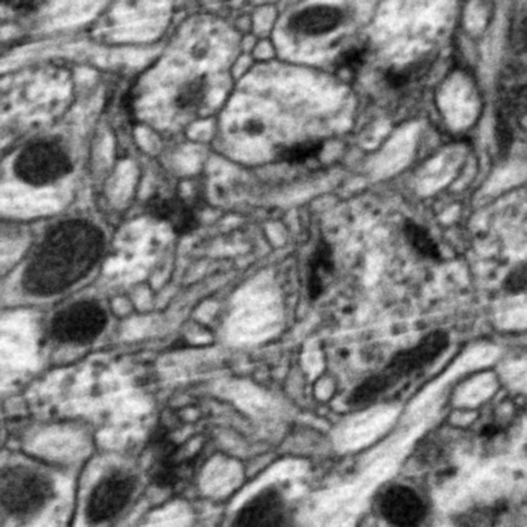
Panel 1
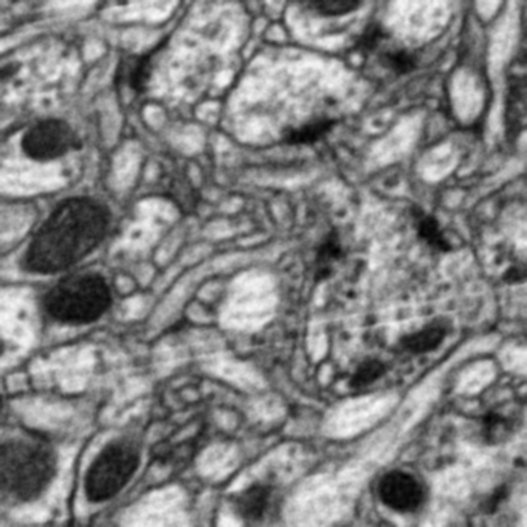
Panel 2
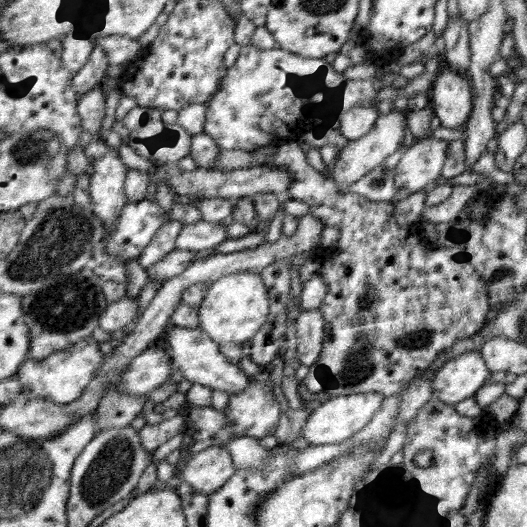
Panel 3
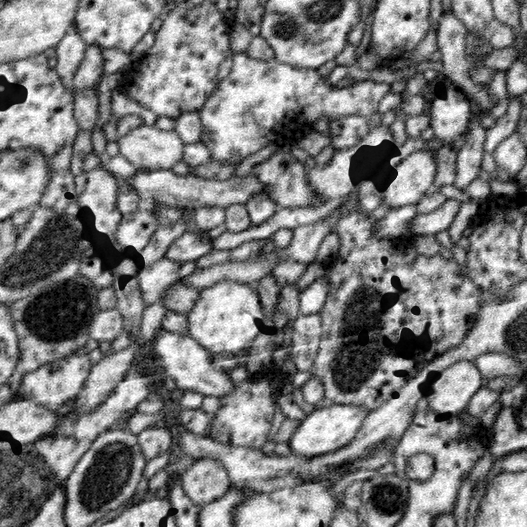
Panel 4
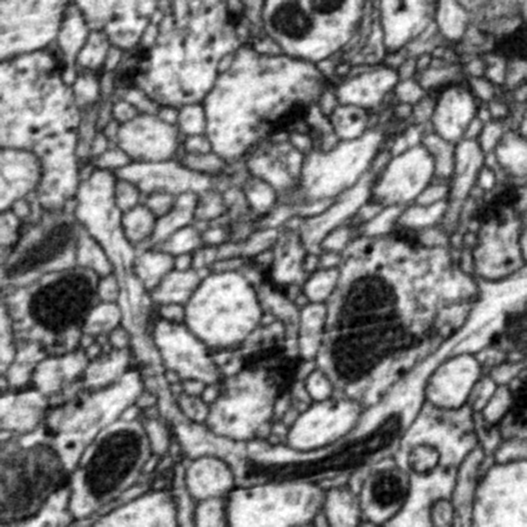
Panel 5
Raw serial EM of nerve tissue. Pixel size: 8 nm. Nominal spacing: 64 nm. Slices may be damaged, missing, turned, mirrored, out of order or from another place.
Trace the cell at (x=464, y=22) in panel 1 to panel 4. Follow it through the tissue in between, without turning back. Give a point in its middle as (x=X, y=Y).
(x=470, y=3)

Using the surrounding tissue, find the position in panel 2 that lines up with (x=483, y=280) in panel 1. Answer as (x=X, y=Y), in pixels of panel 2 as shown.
(x=489, y=267)

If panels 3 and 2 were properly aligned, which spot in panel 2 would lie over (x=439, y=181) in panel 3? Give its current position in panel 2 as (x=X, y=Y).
(x=452, y=182)

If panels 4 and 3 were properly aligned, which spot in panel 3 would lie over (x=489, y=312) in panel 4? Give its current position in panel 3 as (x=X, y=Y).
(x=493, y=304)

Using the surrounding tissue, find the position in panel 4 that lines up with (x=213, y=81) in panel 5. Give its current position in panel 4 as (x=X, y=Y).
(x=209, y=89)

